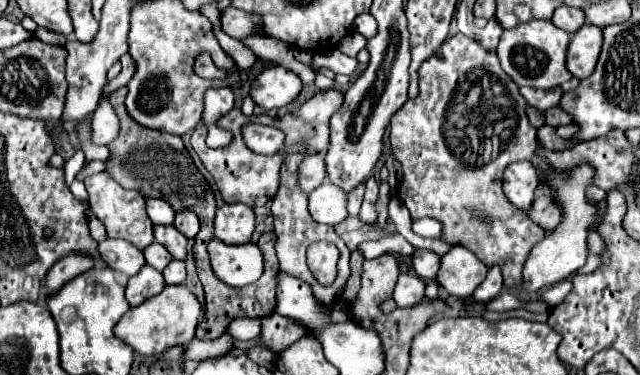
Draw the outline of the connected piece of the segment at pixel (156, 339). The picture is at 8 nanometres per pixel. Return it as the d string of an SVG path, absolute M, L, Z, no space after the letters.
M186 285L176 287L164 287L164 291L152 299L146 299L146 303L130 309L120 323L114 327L114 333L124 343L130 343L130 347L146 357L162 355L174 345L184 345L194 339L194 331L200 317L200 303L196 295Z

